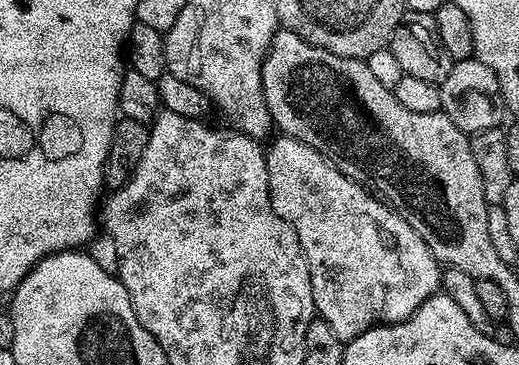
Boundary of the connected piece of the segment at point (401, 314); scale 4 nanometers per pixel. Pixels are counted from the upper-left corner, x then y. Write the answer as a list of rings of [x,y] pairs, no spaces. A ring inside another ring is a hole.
[[[279,135],[276,138],[271,146],[269,144],[265,149],[271,207],[274,208],[274,212],[278,216],[282,217],[282,220],[286,220],[294,228],[295,235],[298,236],[299,246],[306,256],[307,267],[310,268],[312,295],[314,296],[314,304],[316,305],[319,321],[328,325],[330,332],[334,332],[334,336],[338,336],[340,342],[347,344],[350,340],[362,336],[362,332],[366,332],[375,326],[388,326],[392,322],[406,320],[426,299],[431,298],[433,294],[441,289],[441,263],[437,262],[436,257],[430,252],[430,248],[422,240],[422,236],[418,236],[418,232],[414,232],[414,228],[410,228],[410,224],[407,224],[406,220],[402,220],[384,202],[381,202],[375,195],[370,194],[364,186],[360,186],[352,178],[345,176],[331,161],[322,156],[321,153],[318,153],[316,149],[310,148],[304,142],[288,135]]]

